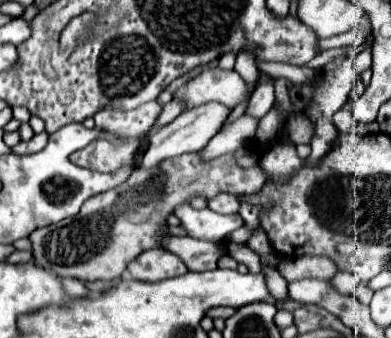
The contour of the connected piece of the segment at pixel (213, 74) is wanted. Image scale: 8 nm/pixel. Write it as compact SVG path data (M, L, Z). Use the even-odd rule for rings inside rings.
M207 68L193 82L175 92L175 98L183 98L187 108L205 104L205 102L221 102L229 108L235 108L247 96L245 80L235 72L223 72L219 68Z

